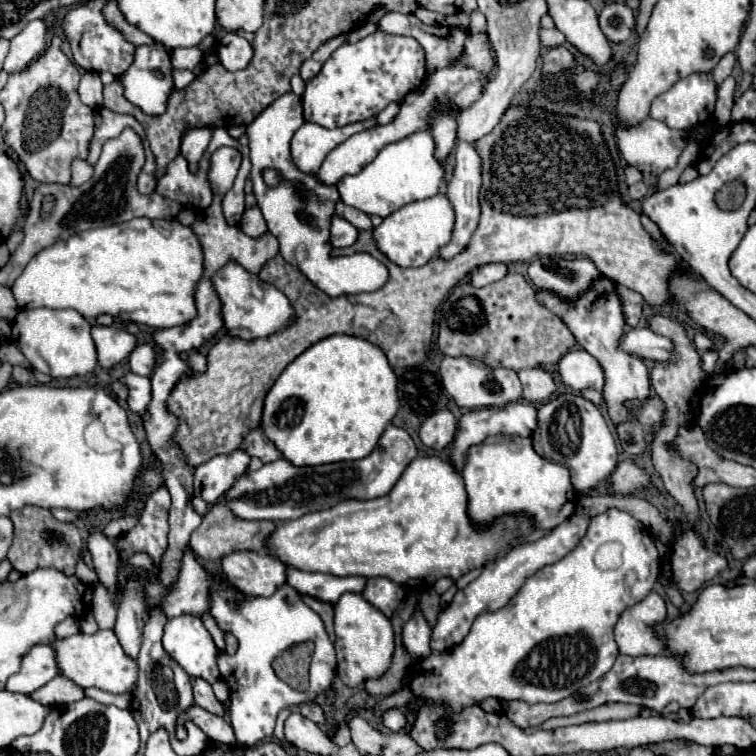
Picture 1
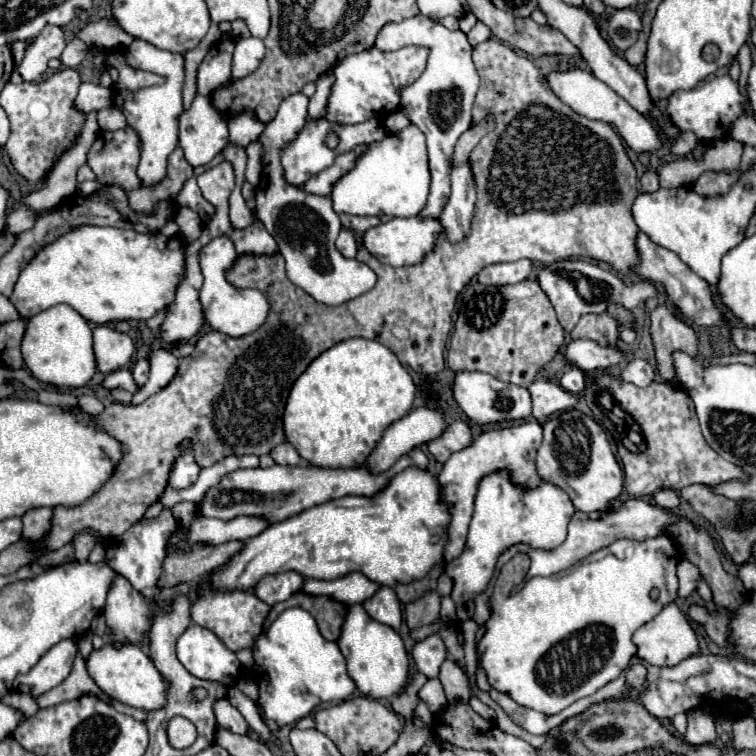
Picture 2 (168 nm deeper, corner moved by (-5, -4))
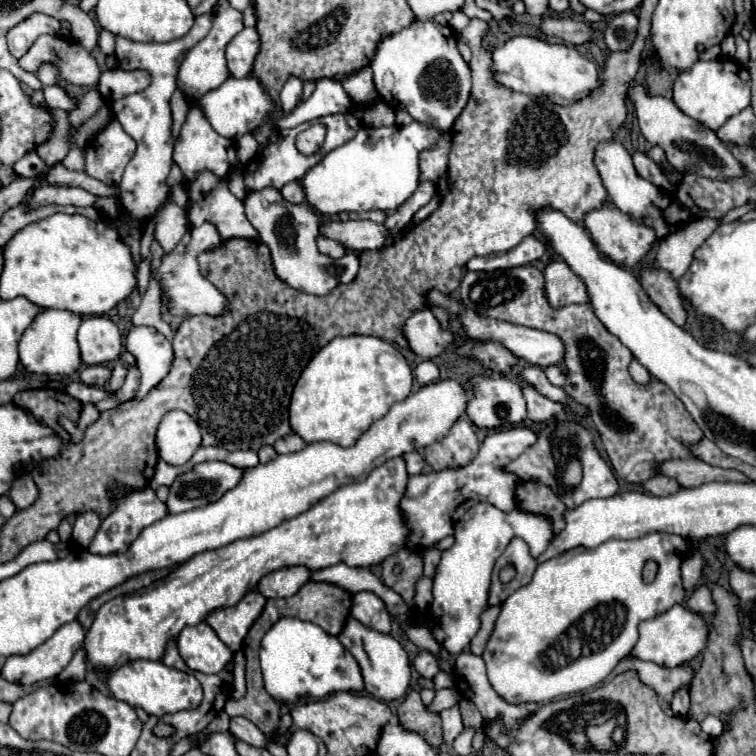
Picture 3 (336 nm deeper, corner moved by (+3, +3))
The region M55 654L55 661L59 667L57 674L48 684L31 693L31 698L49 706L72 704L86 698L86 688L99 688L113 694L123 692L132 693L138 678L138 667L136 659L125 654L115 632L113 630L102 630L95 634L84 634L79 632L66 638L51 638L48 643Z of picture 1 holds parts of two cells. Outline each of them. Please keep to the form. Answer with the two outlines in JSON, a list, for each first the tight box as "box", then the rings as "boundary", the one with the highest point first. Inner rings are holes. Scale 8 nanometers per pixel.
[{"box":[48,629,138,694],"boundary":[[[100,629],[95,634],[79,632],[66,638],[58,638],[55,635],[48,645],[55,654],[60,673],[68,680],[73,680],[84,689],[95,687],[113,694],[132,693],[138,678],[136,659],[125,654],[113,630]]]},{"box":[31,674,86,706],"boundary":[[[57,674],[48,684],[31,693],[31,698],[49,706],[72,704],[86,698],[85,689],[64,674]]]}]

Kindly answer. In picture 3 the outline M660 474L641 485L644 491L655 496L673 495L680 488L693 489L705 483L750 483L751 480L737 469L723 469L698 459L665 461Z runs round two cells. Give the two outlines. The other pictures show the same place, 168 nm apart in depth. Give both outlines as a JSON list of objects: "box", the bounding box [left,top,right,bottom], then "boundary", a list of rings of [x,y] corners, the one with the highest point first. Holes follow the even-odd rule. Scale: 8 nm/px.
[{"box":[660,459,751,489],"boundary":[[[698,459],[665,461],[660,465],[660,474],[674,478],[681,488],[693,489],[705,483],[750,483],[751,480],[737,469],[723,469]]]},{"box":[641,474,681,496],"boundary":[[[659,474],[646,481],[641,487],[655,496],[666,496],[680,491],[681,485],[676,479]]]}]

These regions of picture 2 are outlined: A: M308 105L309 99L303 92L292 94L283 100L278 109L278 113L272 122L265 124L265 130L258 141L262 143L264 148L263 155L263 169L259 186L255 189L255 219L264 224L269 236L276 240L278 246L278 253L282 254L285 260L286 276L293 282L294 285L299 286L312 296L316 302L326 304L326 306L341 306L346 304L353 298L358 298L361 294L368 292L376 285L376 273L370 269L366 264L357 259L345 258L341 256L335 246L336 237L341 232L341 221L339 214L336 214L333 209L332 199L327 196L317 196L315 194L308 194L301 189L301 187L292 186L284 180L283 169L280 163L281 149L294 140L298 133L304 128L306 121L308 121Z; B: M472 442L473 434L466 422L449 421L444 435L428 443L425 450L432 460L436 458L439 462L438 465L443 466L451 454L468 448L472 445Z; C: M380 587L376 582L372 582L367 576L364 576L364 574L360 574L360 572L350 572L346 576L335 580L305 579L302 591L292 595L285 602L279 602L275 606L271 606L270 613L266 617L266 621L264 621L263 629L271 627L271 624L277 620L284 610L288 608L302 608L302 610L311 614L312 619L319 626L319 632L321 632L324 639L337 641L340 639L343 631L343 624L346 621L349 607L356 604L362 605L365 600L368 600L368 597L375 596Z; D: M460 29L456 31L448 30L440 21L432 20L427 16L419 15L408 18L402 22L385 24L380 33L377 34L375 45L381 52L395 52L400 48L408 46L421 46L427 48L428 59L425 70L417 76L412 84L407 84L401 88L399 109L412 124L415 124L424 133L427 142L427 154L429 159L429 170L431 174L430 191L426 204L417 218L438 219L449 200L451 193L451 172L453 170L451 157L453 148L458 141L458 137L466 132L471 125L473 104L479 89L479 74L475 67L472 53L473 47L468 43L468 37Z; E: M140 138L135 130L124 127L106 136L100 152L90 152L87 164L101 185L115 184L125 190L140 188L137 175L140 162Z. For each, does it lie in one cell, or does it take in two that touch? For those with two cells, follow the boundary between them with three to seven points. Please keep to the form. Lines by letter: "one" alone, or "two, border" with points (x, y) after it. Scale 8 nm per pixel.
A: one
B: one
C: two, border (302, 591), (312, 595), (328, 595), (333, 599), (343, 602), (348, 607)
D: one
E: one

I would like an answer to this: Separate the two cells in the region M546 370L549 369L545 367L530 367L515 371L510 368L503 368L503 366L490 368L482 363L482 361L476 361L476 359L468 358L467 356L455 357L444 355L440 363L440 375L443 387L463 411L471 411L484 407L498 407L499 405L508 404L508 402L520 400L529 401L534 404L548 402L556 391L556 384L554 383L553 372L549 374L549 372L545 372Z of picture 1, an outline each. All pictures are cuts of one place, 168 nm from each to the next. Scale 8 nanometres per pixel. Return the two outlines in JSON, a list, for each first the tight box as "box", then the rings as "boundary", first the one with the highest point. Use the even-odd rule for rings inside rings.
[{"box":[440,356,522,411],"boundary":[[[467,356],[442,357],[440,363],[440,375],[445,390],[454,398],[463,411],[476,410],[484,407],[498,407],[522,400],[522,385],[518,377],[518,371],[510,368],[490,368],[482,361],[476,361]]]},{"box":[518,367,556,404],"boundary":[[[530,367],[518,370],[518,377],[522,385],[522,400],[530,403],[538,404],[545,403],[551,399],[552,394],[556,391],[556,384],[554,383],[553,372],[545,372],[549,370],[545,367]]]}]

